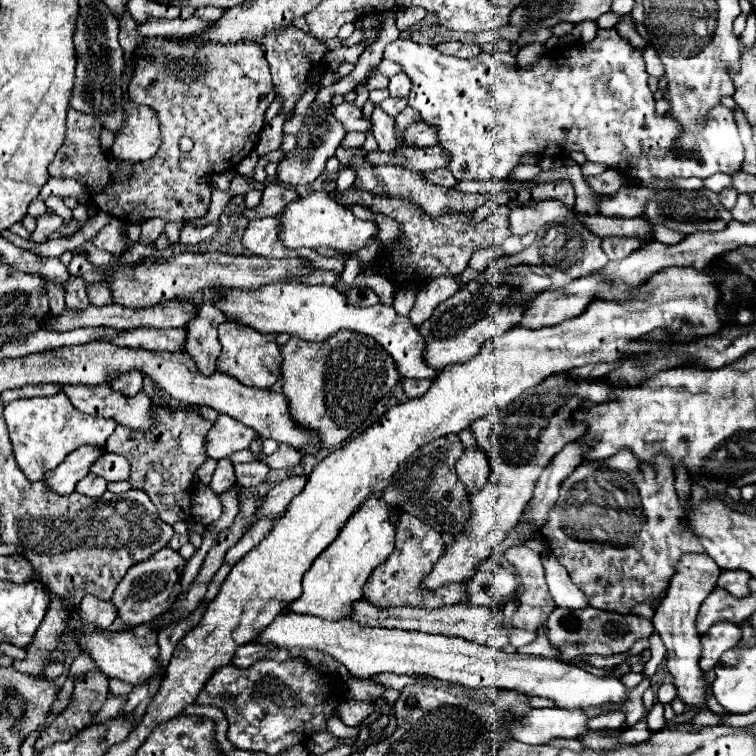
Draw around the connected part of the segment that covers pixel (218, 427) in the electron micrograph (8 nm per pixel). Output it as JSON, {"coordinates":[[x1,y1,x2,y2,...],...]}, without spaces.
{"coordinates":[[219,414,217,422,213,424,213,428,205,436,207,456,215,458,215,460,227,458,237,450,249,448,251,440,255,436,257,436,255,430,239,424,237,420,233,420,227,414]]}

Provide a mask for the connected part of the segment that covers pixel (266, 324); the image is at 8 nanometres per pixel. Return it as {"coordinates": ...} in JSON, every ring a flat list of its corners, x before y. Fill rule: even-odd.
{"coordinates":[[273,282,267,286,261,286,257,290,241,290,241,288,227,288,221,290,223,296,217,300,217,308,229,318,237,320,239,324,245,324,257,332,287,332,293,336,299,336,303,340,321,342,329,336,333,336,337,330,355,330,367,336,373,336,397,362,399,374,403,378,427,378,433,380,439,370,431,368,423,360,425,350,425,338,419,334,417,326,411,324,407,316,399,316,393,306,373,304,367,308,359,308,353,304,347,304,345,296,337,292,333,286,307,286,301,282]]}

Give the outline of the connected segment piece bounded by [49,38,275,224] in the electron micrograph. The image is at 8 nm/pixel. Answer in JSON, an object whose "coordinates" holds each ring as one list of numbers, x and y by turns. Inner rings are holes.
{"coordinates":[[145,38,143,42,139,42,139,48,133,52,135,56,135,74,131,78,131,84,129,84,129,94,133,98,133,102,137,104,145,104,149,106,157,118,159,118,159,126,161,126,161,146,157,150,157,154,151,158,151,160,145,160,145,162,137,162,137,164,131,164,131,162,123,162,121,158,113,156,109,150,103,150,101,148,101,130,103,130,103,124,99,120,95,120,93,116,89,114,83,114,79,110,73,110,69,108,67,110,67,132,65,132,65,142,63,146,57,150,55,154,55,160,51,162,49,166,49,174,53,178,59,178,59,176,67,176,67,178,73,178,77,182,81,182,87,190,89,190,89,196,93,200,93,204,103,210,103,212,109,212,111,216,115,218,125,218,125,222,131,222,131,224,143,224,145,220,149,218,163,218,167,222,189,222,193,218,201,218,207,214,207,208,209,208,209,200,211,200,211,188,207,188,207,184,201,184,203,178,207,176,213,176,213,174,221,174,221,172,229,172,233,170,253,148,255,144,259,142,259,132,261,128,265,126,265,110,269,108,269,104,275,100,275,88,273,88,273,82,271,82,271,72,269,72,269,64,263,56,263,48,259,42,241,42,241,44,215,44,215,42,209,42,209,40,187,40,187,44,183,44,181,38],[181,136,189,136,193,140,193,148,189,152,181,152,179,150,179,138]]}

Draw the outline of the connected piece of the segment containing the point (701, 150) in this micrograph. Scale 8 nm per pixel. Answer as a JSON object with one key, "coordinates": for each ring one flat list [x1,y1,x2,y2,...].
{"coordinates":[[599,30,597,32,597,38,587,42,587,44,571,44,563,50,563,56,559,52,553,52,553,54,545,54,541,56,531,68,519,68,519,66,509,66,505,68,503,64,499,62,493,62,491,54,479,54,471,60,459,60,459,58,453,58,453,56,445,56,441,54,437,48,431,48,431,46,423,46,423,44,415,44,413,40,401,40,397,38,395,42,391,42,385,50,385,58,387,60,393,60,397,64,403,66,403,72,411,78,411,92,409,92,409,106,415,108,421,118,433,126,439,128,439,142,443,144,445,152,451,156,451,164,449,164,449,170,453,172,453,176,457,180,507,180,509,172,519,164,521,156,523,154,537,154,537,156,555,156,559,154,559,150,579,150,587,156,587,160,591,162,601,162,601,164,607,164,611,168,617,168,621,174,627,174,634,180,651,180,651,178,709,178,717,172,723,172,723,174,735,174,741,170,741,162,743,162,743,144,741,144,741,138,739,138,739,132,737,132,737,124,735,124,735,118,733,118,733,110,725,108,725,106,715,106,711,112,709,112,709,120,707,120,704,134,702,134,702,141,700,144,696,144,694,148,683,148,681,144,681,138,683,138,683,126,671,118,671,116,657,116,655,112,651,112,651,90,647,86,647,78,649,74,645,72,645,60,641,56,641,50,635,48,627,38,619,36,617,30]]}

